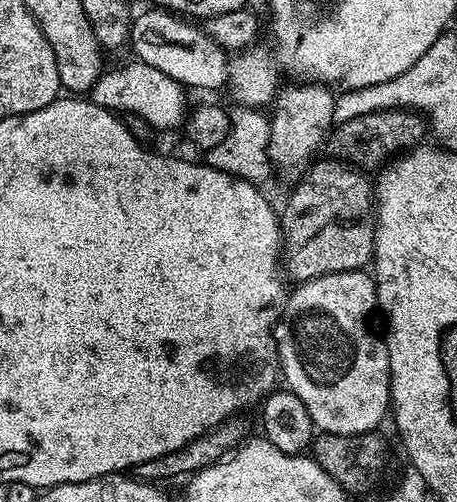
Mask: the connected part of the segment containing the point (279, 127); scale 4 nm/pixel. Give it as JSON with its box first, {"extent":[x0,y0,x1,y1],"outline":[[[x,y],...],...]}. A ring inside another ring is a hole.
{"extent":[269,84,336,183],"outline":[[[320,84],[293,85],[293,88],[284,91],[278,94],[275,101],[277,109],[269,119],[269,162],[276,174],[278,171],[293,183],[309,170],[315,151],[320,145],[322,148],[332,131],[336,120],[335,99],[334,92]]]}

